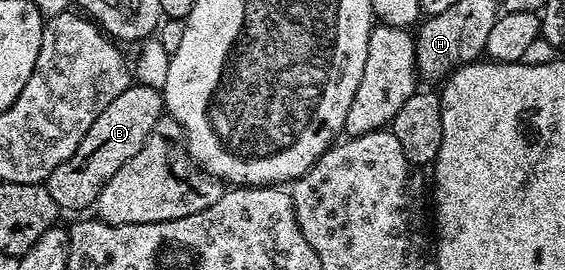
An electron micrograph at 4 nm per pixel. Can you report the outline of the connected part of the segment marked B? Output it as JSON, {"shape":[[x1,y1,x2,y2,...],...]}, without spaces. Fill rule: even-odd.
{"shape":[[130,85,90,125,90,129,82,137,78,149,58,169,48,175,46,186,50,197,56,202,57,208,64,211,84,211,95,204,102,185,118,170,127,159,148,139,155,129,158,120,165,114,164,96,152,85]]}

